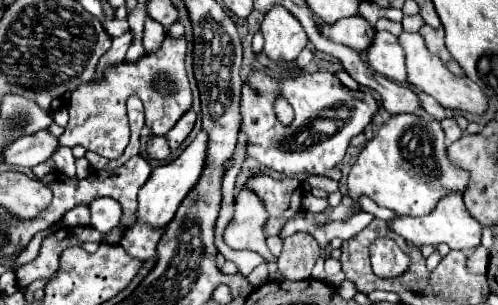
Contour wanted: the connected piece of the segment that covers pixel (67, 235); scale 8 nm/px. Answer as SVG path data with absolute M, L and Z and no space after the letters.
M94 227L60 229L52 235L48 235L42 241L38 257L16 269L18 287L28 287L36 279L50 279L56 273L60 251L68 249L70 245L82 245L88 241L102 241L102 235Z

